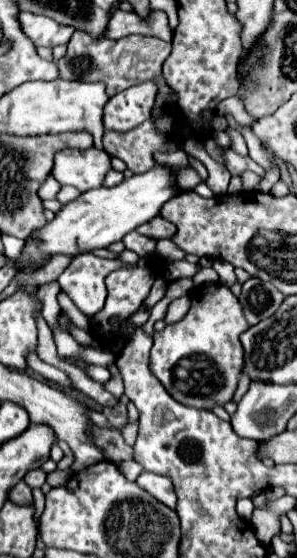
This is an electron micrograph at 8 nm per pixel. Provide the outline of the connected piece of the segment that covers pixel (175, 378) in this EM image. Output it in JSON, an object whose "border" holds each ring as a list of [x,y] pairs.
{"border":[[[211,284],[203,288],[195,288],[191,292],[191,308],[187,316],[177,322],[165,326],[163,332],[155,332],[155,344],[151,348],[151,358],[149,358],[149,370],[153,376],[165,386],[165,390],[181,404],[201,408],[201,410],[213,410],[215,406],[223,406],[231,402],[239,376],[243,372],[243,346],[239,342],[239,336],[249,328],[243,308],[235,294],[223,286],[223,284]]]}

